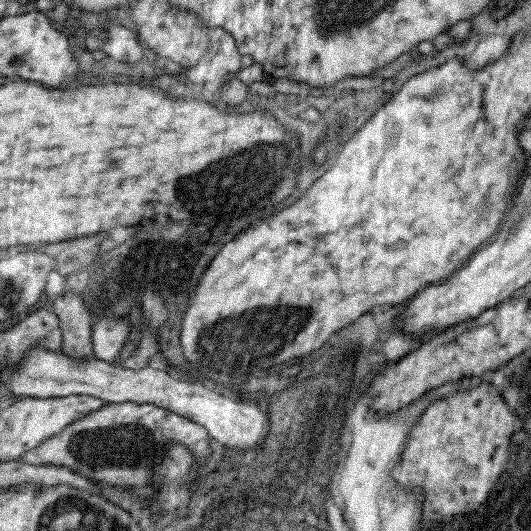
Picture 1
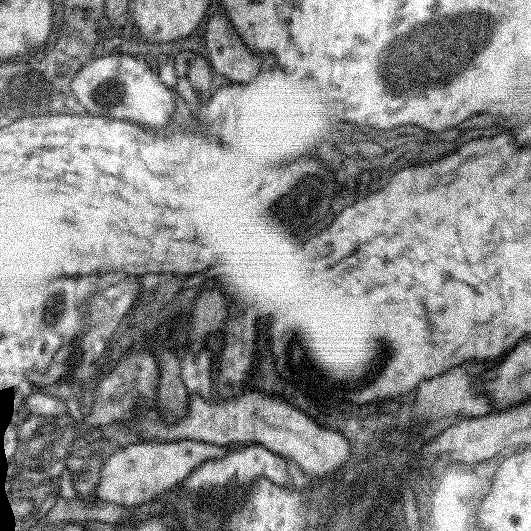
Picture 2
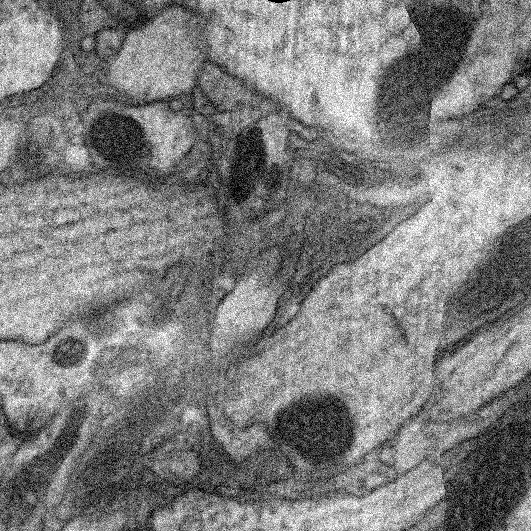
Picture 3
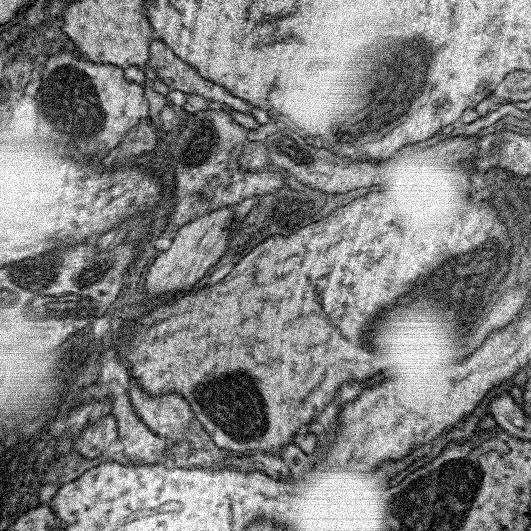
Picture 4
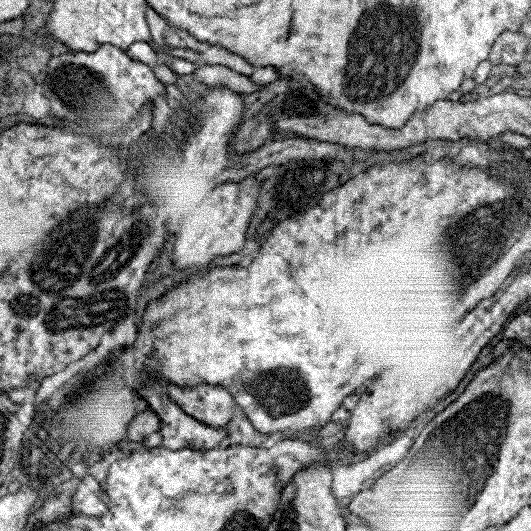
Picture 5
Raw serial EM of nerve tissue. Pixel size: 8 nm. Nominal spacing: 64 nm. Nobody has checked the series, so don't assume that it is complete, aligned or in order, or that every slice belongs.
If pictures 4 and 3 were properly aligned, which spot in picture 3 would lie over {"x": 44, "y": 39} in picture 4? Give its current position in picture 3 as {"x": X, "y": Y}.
{"x": 83, "y": 97}

